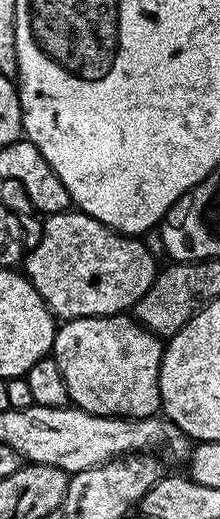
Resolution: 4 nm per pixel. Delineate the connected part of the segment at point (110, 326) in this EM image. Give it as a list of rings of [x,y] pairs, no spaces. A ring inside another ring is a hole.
[[[131,315],[113,317],[82,317],[64,321],[55,330],[53,356],[63,376],[70,404],[86,413],[102,417],[153,417],[160,412],[161,359],[164,342],[155,333],[150,333]]]

